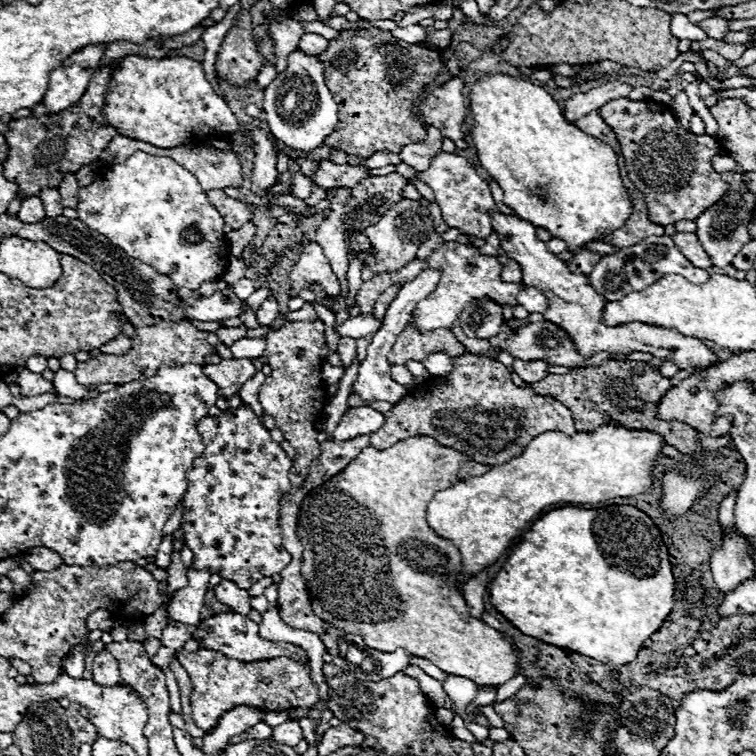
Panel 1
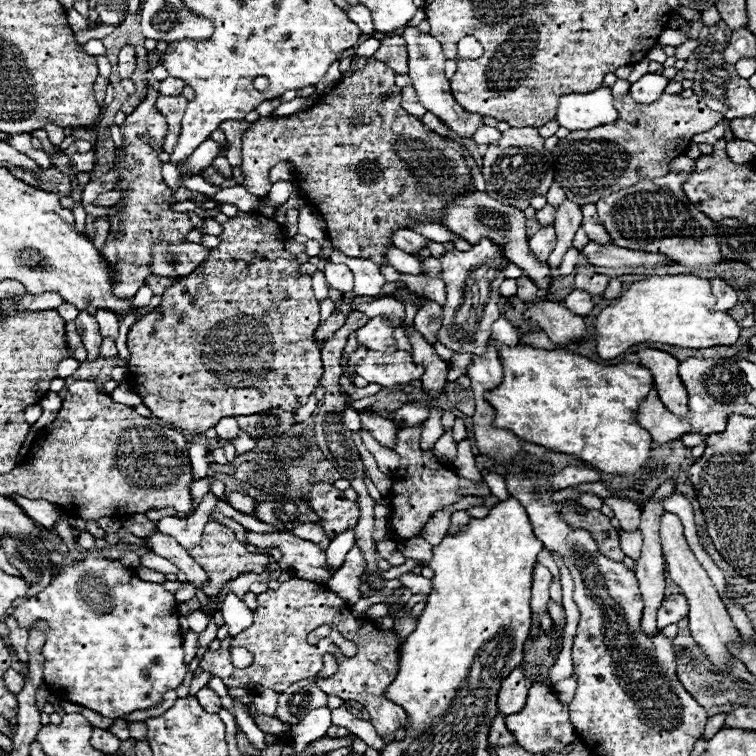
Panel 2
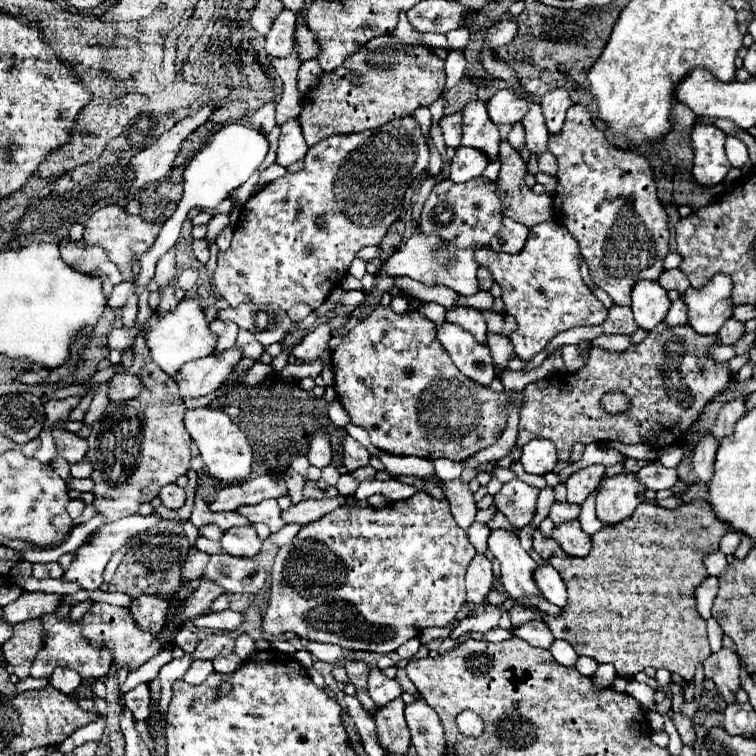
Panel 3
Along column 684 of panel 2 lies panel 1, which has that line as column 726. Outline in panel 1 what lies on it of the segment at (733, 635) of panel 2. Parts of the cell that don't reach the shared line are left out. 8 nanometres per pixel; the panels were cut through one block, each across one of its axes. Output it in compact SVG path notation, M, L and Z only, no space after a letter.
M736 528L734 536L726 538L722 542L722 548L712 554L710 570L718 590L722 590L724 596L754 574L754 564L748 556L748 544Z

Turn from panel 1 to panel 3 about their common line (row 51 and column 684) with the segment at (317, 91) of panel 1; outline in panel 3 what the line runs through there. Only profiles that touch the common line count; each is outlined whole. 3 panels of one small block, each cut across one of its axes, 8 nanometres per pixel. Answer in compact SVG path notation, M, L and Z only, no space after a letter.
M724 274L714 276L704 288L690 288L682 300L688 304L690 326L698 334L716 334L720 326L730 318L732 280Z

